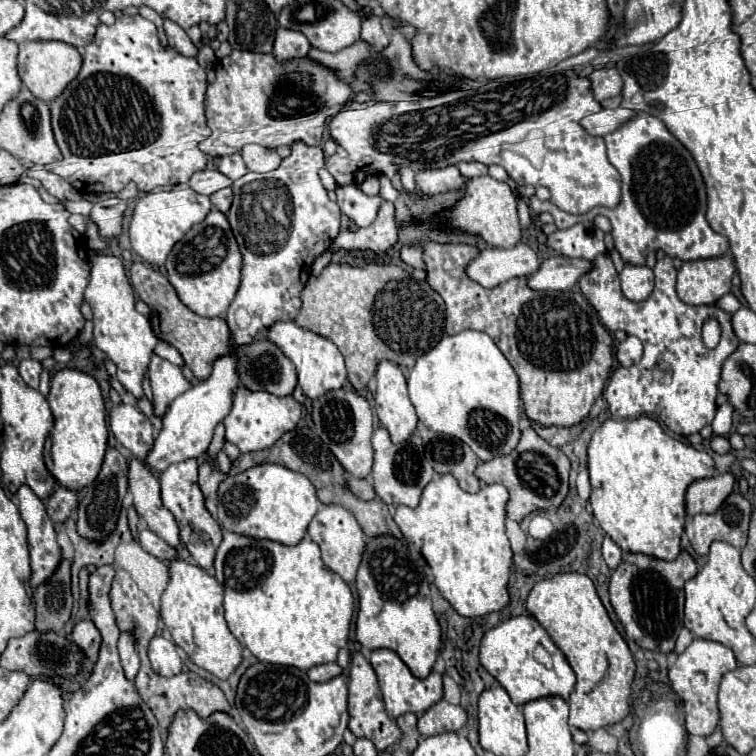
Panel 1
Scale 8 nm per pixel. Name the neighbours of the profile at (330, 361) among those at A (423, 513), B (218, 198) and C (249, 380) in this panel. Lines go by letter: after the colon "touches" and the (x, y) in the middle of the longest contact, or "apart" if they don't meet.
A: apart
B: apart
C: touches (285, 357)

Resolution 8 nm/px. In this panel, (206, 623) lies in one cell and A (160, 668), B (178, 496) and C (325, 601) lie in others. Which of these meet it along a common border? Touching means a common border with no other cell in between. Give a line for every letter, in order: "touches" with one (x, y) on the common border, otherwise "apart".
A: touches (175, 643)
B: touches (199, 566)
C: touches (224, 611)

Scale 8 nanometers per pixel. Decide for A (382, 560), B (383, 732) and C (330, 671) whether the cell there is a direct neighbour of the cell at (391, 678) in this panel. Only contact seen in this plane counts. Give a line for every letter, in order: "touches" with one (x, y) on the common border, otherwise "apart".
A: touches (401, 661)
B: touches (379, 688)
C: apart

